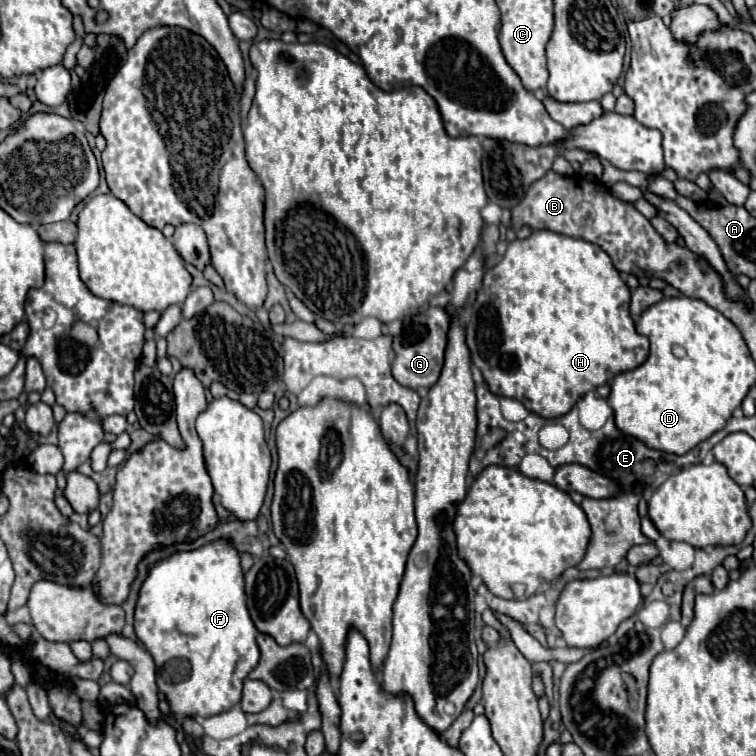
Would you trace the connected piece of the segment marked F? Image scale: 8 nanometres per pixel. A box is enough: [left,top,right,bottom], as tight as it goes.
[135,540,259,718]

